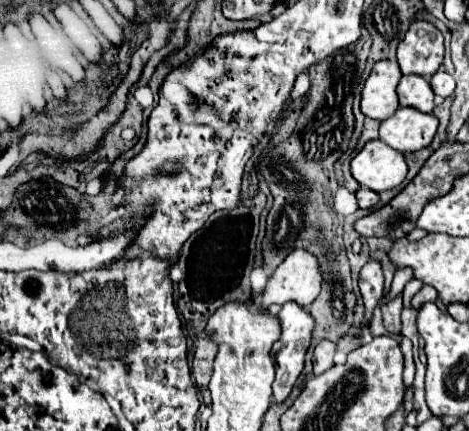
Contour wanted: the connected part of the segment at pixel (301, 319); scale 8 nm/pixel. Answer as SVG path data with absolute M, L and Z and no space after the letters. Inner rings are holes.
M290 301L288 305L282 305L278 317L280 317L280 323L282 323L282 335L280 335L280 339L274 343L272 355L276 357L274 401L280 403L280 401L284 401L284 399L290 395L290 391L292 391L292 387L294 387L298 375L300 375L302 369L304 369L304 357L306 357L306 351L308 351L308 347L310 347L312 333L314 333L314 317L312 317L304 307L300 307L300 305L294 303L294 301Z

